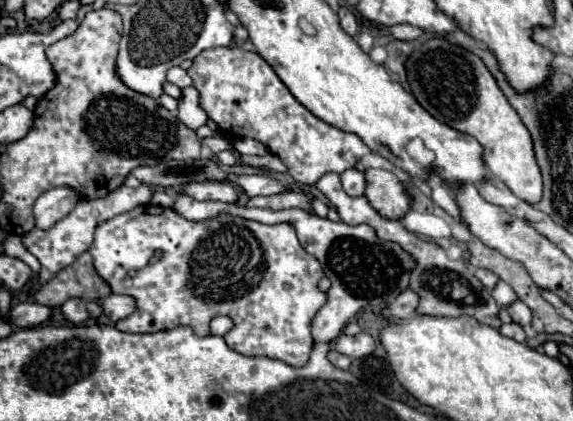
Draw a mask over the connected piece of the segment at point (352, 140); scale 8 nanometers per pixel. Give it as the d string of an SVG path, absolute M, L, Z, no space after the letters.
M241 46L233 48L213 48L213 50L203 50L195 60L189 70L189 76L193 80L193 86L201 94L201 106L209 114L211 120L217 122L219 130L229 134L231 138L255 138L263 142L275 156L283 160L287 166L287 172L295 178L299 184L315 184L323 174L327 172L345 172L347 168L353 168L355 162L369 154L371 150L363 144L363 140L355 134L343 132L323 120L319 120L315 114L311 114L291 92L289 88L279 80L275 70L253 50L245 50Z

